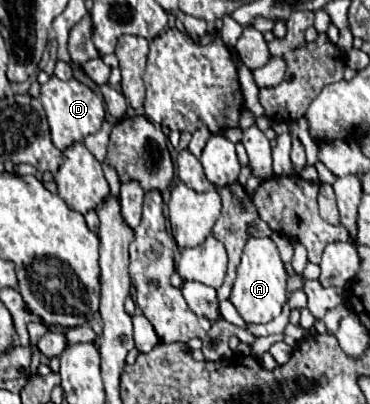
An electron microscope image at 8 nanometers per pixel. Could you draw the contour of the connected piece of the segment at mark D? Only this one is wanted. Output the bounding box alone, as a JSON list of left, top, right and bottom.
[39,77,105,151]

